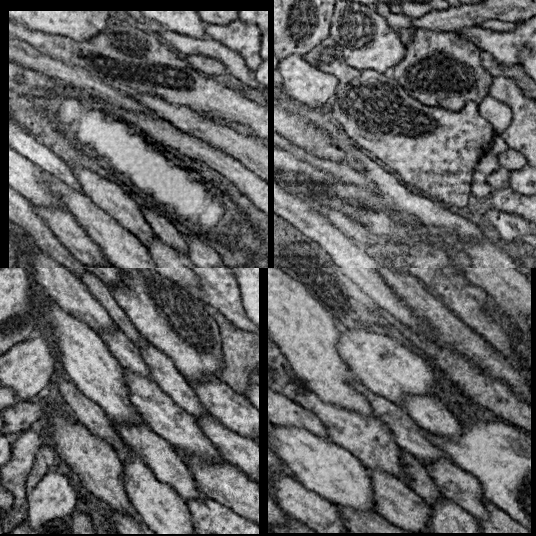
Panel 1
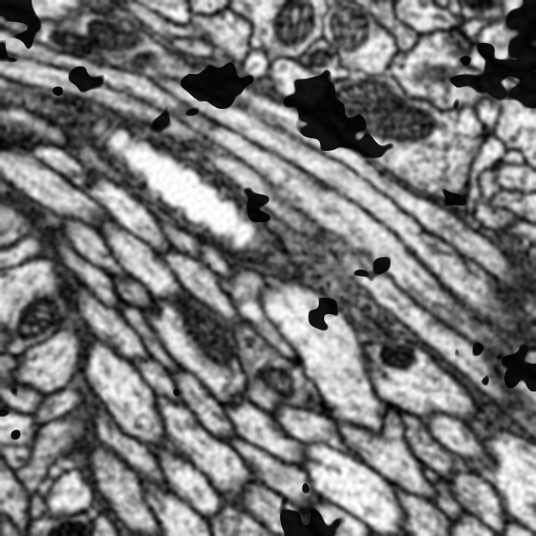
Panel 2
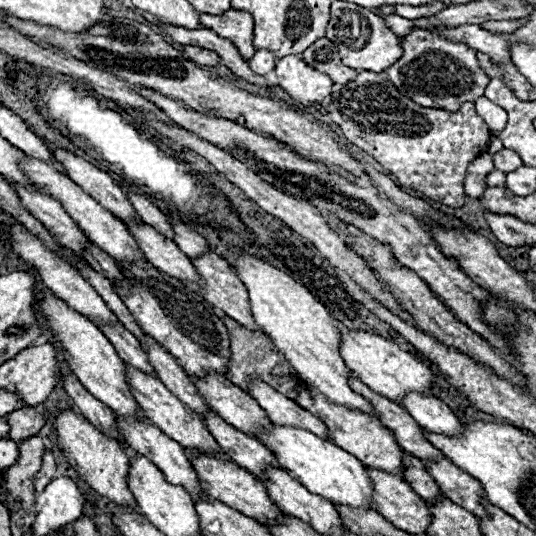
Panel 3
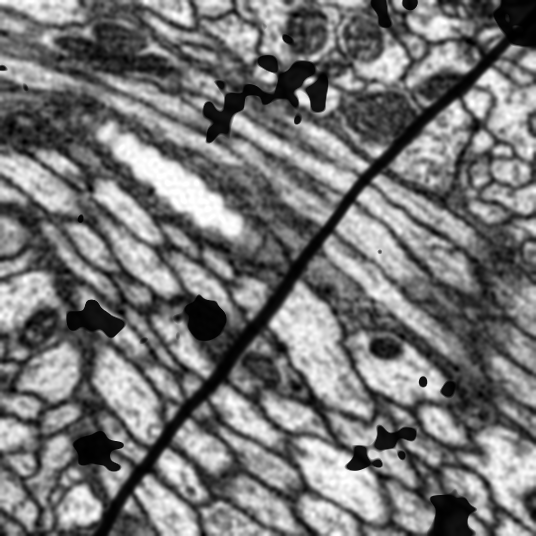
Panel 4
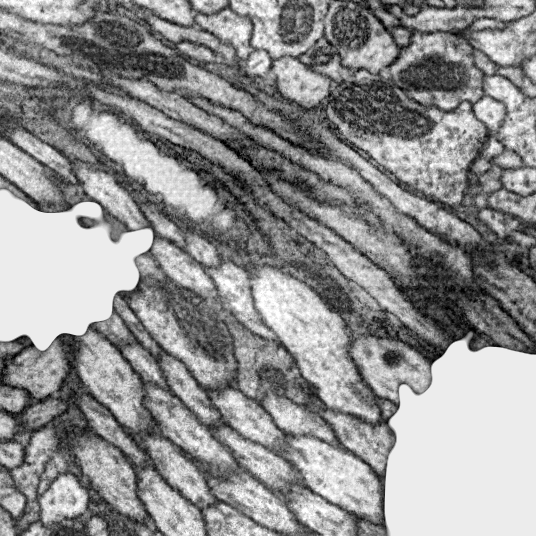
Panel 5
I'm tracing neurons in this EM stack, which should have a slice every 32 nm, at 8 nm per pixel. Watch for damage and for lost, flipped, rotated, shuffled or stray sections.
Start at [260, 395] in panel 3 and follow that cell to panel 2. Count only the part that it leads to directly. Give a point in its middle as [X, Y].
[304, 426]

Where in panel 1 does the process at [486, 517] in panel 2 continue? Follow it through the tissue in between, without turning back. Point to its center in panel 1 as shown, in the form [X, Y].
[457, 486]

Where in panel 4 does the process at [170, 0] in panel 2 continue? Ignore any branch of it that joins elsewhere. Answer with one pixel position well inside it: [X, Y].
[169, 5]

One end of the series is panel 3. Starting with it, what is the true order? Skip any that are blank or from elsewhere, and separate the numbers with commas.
3, 1, 5, 4, 2

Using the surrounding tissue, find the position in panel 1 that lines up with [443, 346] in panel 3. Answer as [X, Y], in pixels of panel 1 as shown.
[437, 342]

